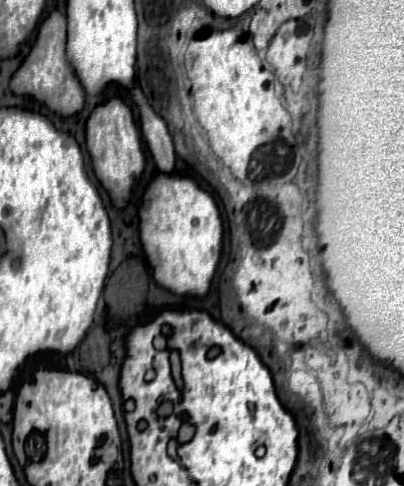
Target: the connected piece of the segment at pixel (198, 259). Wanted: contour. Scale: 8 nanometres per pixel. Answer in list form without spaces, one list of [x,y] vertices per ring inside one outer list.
[[[156,174],[138,204],[140,240],[154,280],[174,294],[204,296],[222,250],[222,220],[214,198],[190,176]]]

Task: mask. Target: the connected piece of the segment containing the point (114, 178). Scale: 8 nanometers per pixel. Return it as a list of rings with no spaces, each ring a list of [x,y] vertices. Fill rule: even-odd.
[[[114,96],[92,110],[86,120],[86,150],[92,158],[92,168],[100,184],[108,190],[116,206],[124,206],[132,194],[134,182],[144,170],[144,154],[134,114],[122,98]]]

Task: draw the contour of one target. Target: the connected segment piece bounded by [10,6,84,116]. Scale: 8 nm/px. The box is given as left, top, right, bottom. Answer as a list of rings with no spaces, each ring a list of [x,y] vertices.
[[[56,6],[48,14],[48,18],[40,24],[30,54],[10,78],[10,88],[14,94],[28,94],[44,102],[52,112],[58,112],[62,116],[72,116],[80,112],[84,106],[84,90],[74,74],[74,68],[66,60],[64,46],[66,46],[66,14],[62,6]]]

